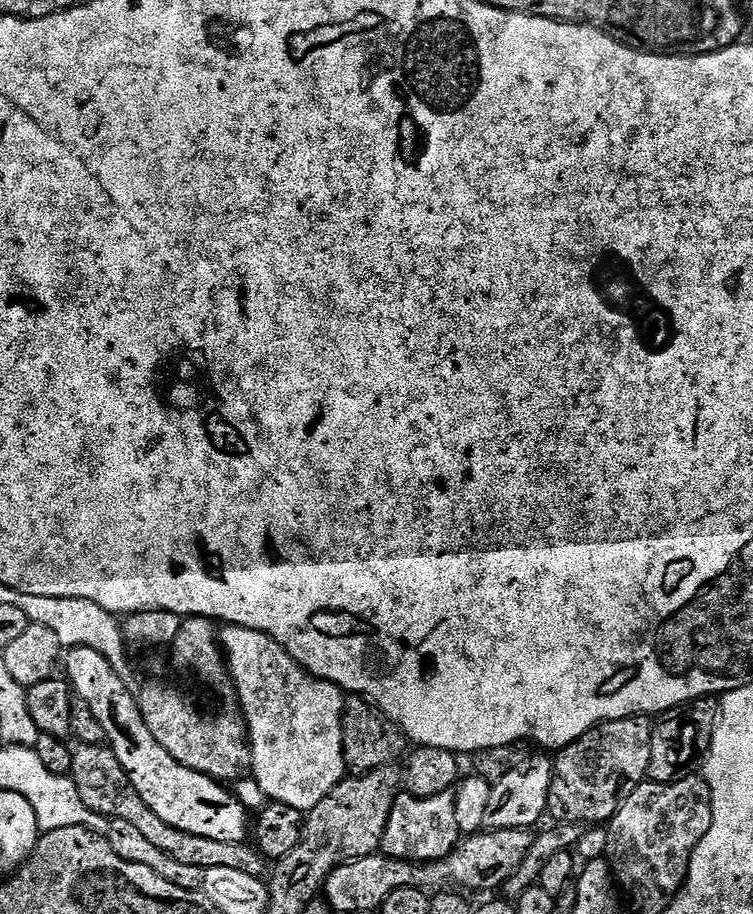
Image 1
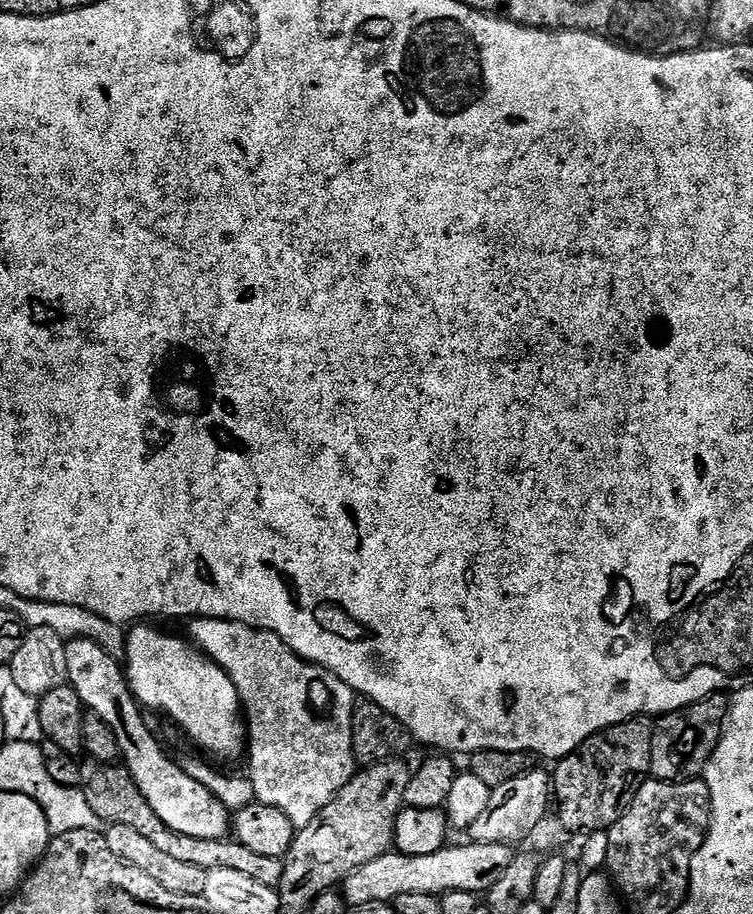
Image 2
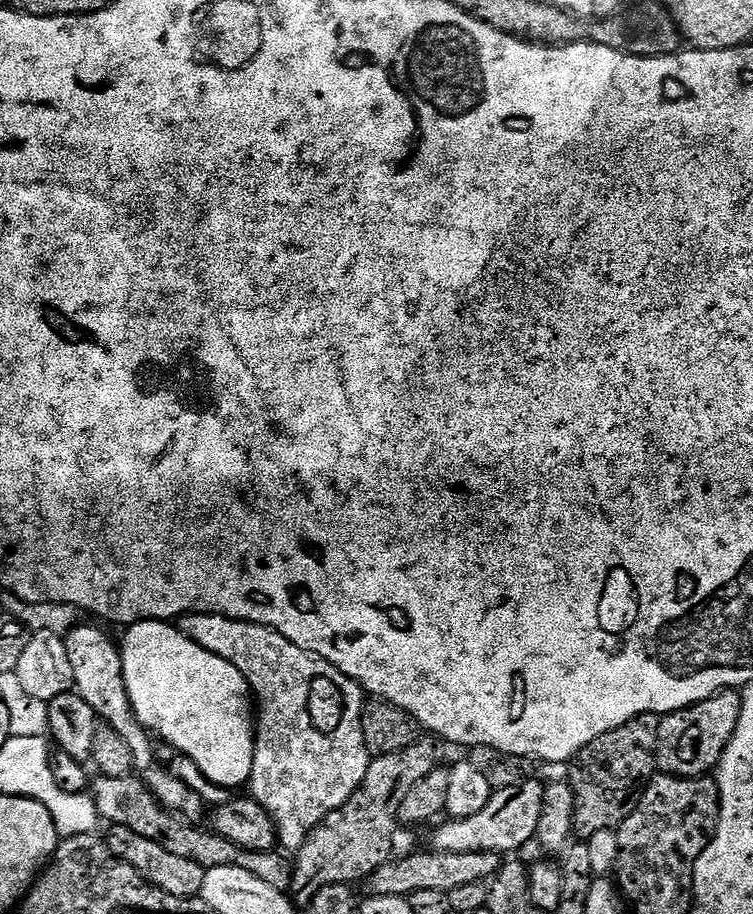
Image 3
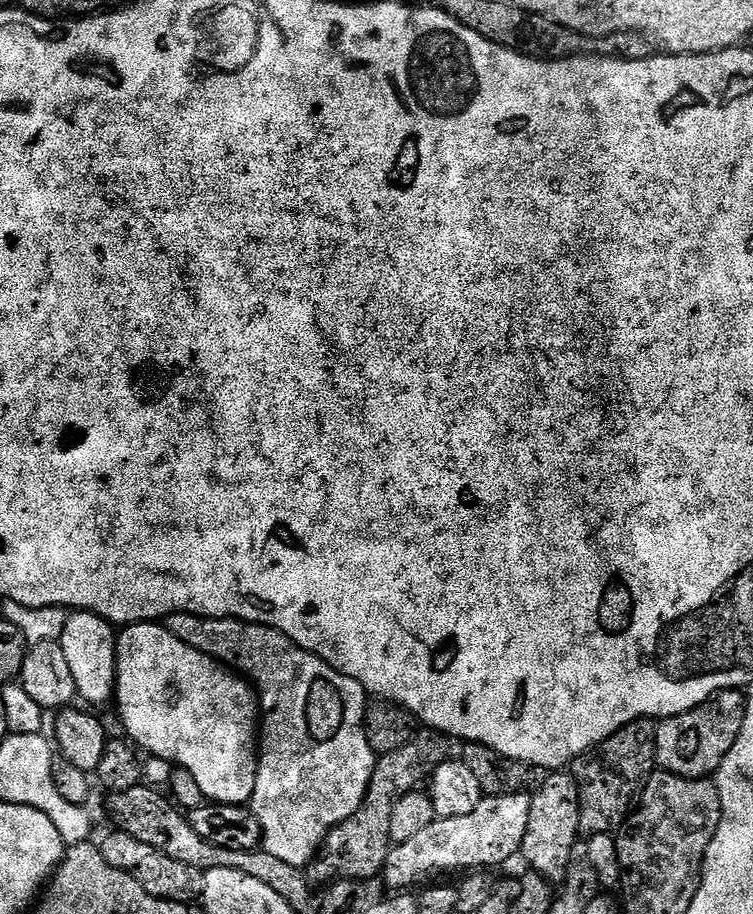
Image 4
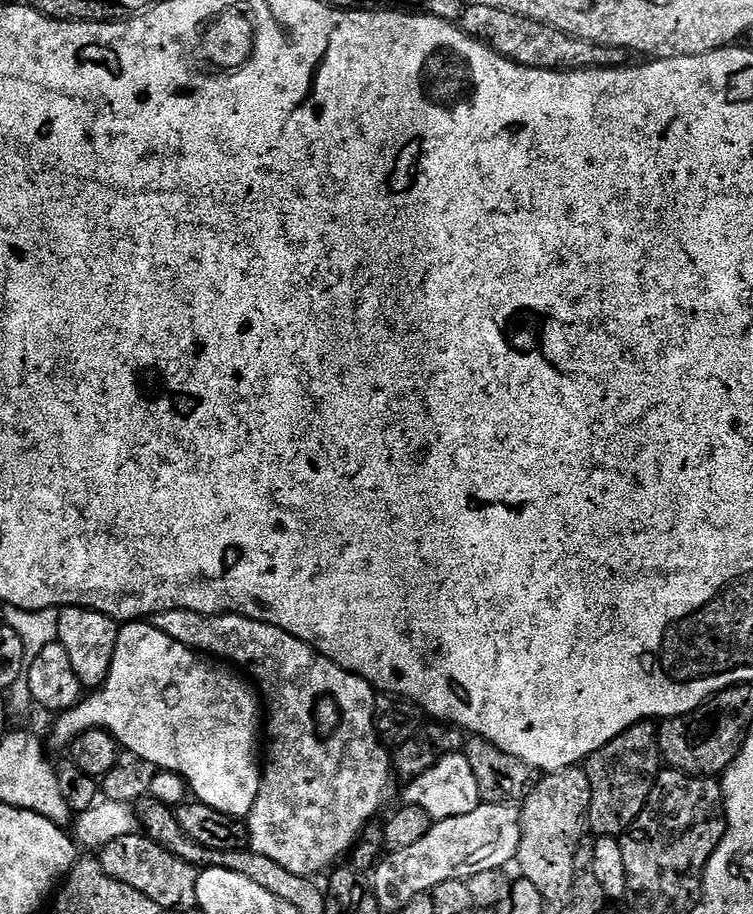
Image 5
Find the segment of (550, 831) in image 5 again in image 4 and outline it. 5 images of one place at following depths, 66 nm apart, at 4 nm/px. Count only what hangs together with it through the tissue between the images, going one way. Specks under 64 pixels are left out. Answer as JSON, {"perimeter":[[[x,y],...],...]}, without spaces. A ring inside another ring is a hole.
{"perimeter":[[[556,770],[531,793],[530,822],[526,826],[526,838],[522,856],[529,860],[531,871],[545,876],[550,882],[560,882],[571,864],[571,851],[581,839],[580,831],[580,788],[575,775]]]}

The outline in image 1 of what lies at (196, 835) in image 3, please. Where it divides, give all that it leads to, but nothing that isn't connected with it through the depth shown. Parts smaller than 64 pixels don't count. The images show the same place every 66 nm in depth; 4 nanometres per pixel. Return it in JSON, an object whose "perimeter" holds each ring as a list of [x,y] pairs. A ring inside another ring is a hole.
{"perimeter":[[[79,742],[71,745],[72,770],[71,778],[76,784],[82,802],[90,810],[108,820],[121,820],[131,822],[142,835],[147,838],[158,850],[170,854],[170,858],[178,858],[178,862],[186,862],[186,866],[198,866],[202,869],[225,868],[226,870],[242,870],[242,874],[263,877],[266,861],[251,843],[245,842],[214,842],[214,838],[198,838],[198,834],[190,834],[162,822],[154,810],[142,802],[138,790],[130,782],[126,770],[122,770],[122,762],[112,753],[111,747],[104,744],[82,744]]]}

